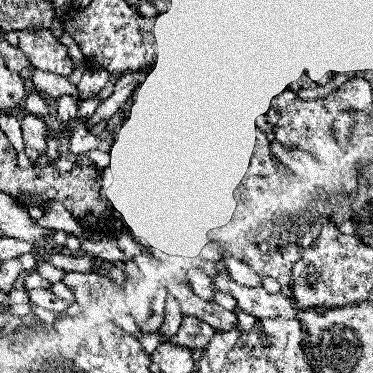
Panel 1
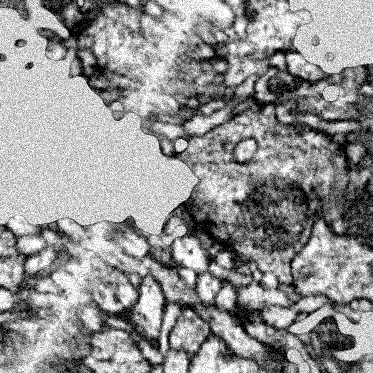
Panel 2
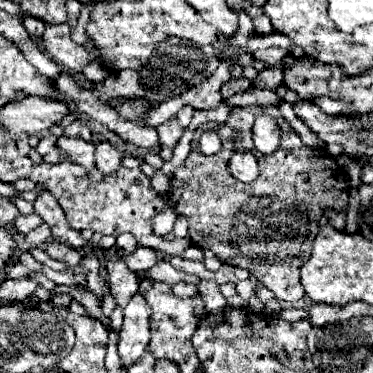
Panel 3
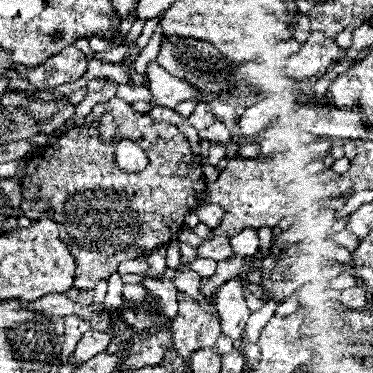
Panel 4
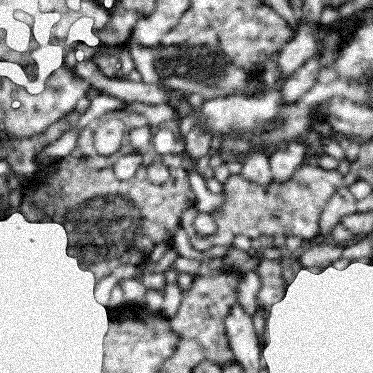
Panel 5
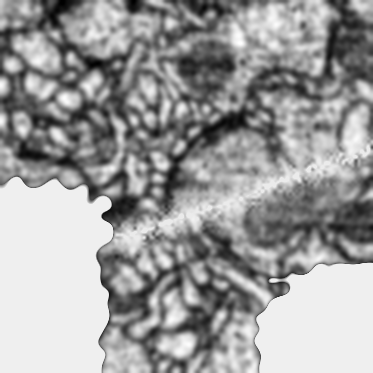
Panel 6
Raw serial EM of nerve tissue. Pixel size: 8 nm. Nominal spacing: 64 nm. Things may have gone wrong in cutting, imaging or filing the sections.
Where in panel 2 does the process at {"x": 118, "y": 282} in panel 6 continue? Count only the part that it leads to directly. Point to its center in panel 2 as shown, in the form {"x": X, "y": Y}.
{"x": 111, "y": 289}

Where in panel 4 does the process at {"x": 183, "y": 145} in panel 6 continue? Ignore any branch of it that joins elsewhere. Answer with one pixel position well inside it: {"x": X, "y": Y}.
{"x": 217, "y": 133}

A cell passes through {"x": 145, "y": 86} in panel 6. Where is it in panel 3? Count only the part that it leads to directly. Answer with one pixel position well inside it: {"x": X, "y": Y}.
{"x": 170, "y": 133}

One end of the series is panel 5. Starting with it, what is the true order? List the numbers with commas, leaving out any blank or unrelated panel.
5, 3, 4, 2, 1, 6

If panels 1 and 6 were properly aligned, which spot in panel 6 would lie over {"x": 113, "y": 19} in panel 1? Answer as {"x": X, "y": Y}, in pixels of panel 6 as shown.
{"x": 108, "y": 7}

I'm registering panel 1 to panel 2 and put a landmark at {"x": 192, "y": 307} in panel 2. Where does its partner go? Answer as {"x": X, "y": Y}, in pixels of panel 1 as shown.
{"x": 192, "y": 310}

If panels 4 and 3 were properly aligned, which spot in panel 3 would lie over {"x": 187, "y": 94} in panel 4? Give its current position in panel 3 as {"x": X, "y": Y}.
{"x": 183, "y": 102}

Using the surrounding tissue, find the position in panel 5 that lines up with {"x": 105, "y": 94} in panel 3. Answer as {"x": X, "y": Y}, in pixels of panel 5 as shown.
{"x": 263, "y": 94}

